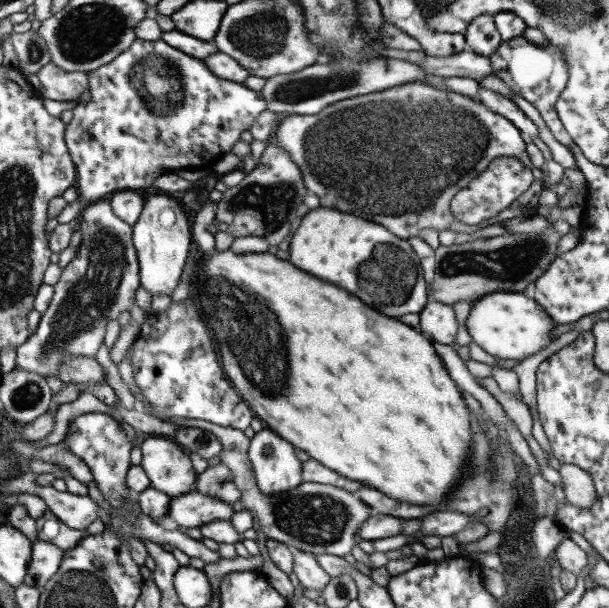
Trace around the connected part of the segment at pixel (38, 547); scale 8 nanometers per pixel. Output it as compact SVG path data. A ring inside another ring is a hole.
M39 539L33 541L31 560L28 562L27 574L25 574L22 583L41 589L58 569L63 552L64 550L47 541Z

